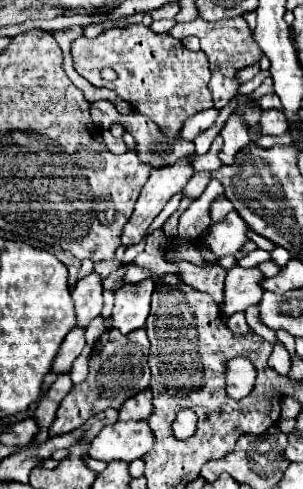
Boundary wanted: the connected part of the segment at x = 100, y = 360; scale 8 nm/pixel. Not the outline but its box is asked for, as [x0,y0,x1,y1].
[48,329,150,435]

